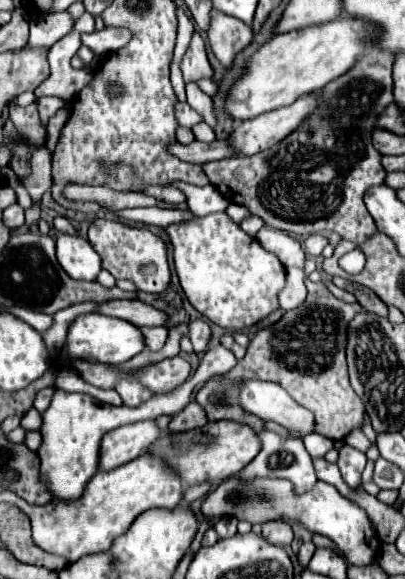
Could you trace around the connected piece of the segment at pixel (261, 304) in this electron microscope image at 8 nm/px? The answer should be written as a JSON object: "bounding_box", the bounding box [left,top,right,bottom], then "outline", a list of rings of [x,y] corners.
{"bounding_box":[166,212,286,330],"outline":[[[224,212],[208,214],[204,218],[196,218],[182,224],[172,224],[166,228],[166,232],[174,246],[174,266],[182,290],[188,302],[210,322],[218,324],[224,330],[244,330],[278,310],[278,294],[286,282],[286,270],[282,262],[272,252],[266,252],[256,238],[242,232],[240,226],[232,222]]]}

